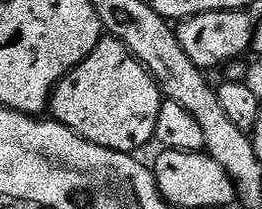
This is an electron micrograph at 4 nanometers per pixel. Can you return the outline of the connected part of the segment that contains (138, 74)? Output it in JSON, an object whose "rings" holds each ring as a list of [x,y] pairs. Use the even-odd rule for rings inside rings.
{"rings":[[[106,35],[71,73],[58,80],[50,94],[48,113],[96,147],[134,155],[154,141],[156,115],[160,115],[163,100],[152,74],[115,37]]]}

